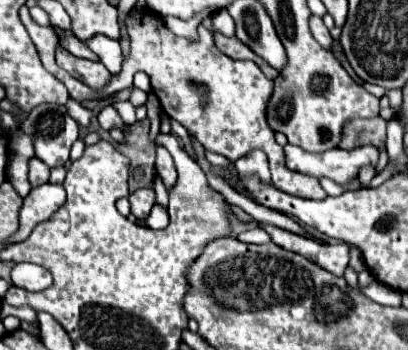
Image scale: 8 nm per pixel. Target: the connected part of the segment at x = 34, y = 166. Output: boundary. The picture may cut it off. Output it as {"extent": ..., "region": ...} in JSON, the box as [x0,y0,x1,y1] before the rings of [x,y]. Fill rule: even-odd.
{"extent":[29,157,49,187],"region":[[[37,157],[29,161],[29,181],[33,187],[39,187],[43,183],[49,181],[49,167],[45,167],[45,163],[41,163]]]}

